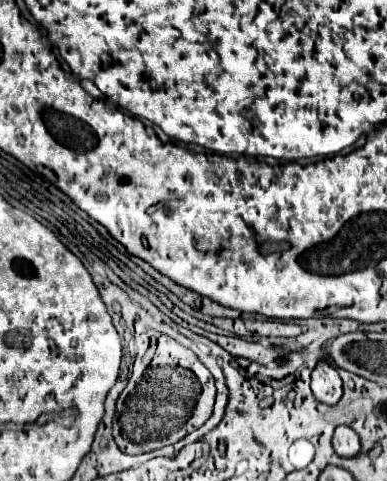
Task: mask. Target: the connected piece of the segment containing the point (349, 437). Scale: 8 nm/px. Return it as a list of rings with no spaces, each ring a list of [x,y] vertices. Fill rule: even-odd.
[[[339,425],[335,429],[332,445],[341,458],[355,458],[361,454],[361,440],[349,426]]]

